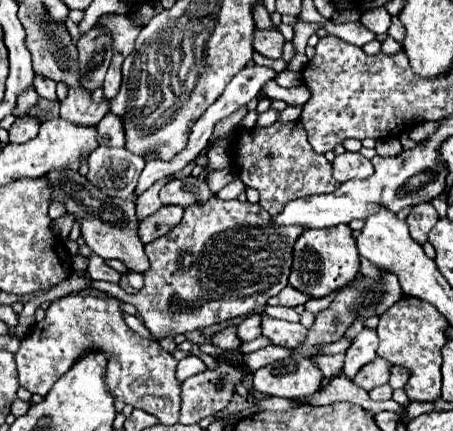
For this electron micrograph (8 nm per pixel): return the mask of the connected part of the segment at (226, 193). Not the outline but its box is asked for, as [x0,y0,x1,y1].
[216,179,246,199]

